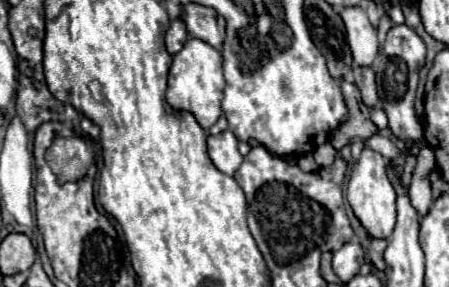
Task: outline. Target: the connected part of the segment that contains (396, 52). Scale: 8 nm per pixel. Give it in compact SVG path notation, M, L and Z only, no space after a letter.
M393 26L383 44L383 52L373 64L377 74L377 94L383 102L383 110L389 118L389 130L399 140L419 140L423 136L423 126L415 116L415 92L419 70L425 64L425 44L409 26Z

